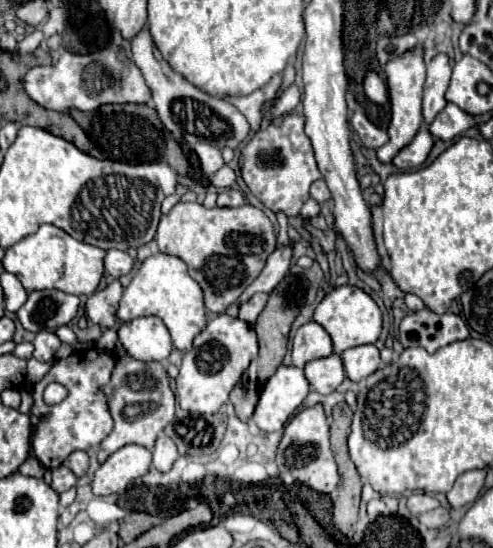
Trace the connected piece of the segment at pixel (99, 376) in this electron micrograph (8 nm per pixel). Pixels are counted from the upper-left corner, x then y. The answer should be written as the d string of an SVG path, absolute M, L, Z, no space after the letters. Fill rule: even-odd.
M103 349L75 351L67 359L55 361L49 373L39 383L35 383L31 411L49 413L49 419L37 427L35 437L31 439L31 449L33 449L33 455L47 469L59 467L75 449L89 449L93 445L99 445L109 435L109 431L113 431L113 417L109 413L107 397L103 393L103 387L111 381L113 369L115 369L115 355L111 351L103 351ZM49 383L59 383L69 391L69 395L57 405L47 405L43 401L43 389Z

